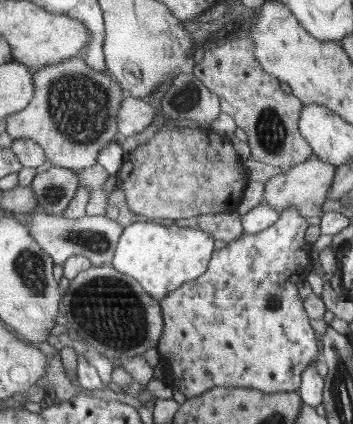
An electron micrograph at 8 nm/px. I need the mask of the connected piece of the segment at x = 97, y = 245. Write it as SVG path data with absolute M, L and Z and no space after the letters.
M35 210L33 213L18 214L18 216L25 220L29 232L41 244L41 248L52 255L54 263L62 266L69 258L79 255L90 258L93 267L105 263L111 264L115 257L115 248L119 245L125 230L124 223L105 215L85 215L80 219L69 219L64 218L62 214L50 215L42 210Z

